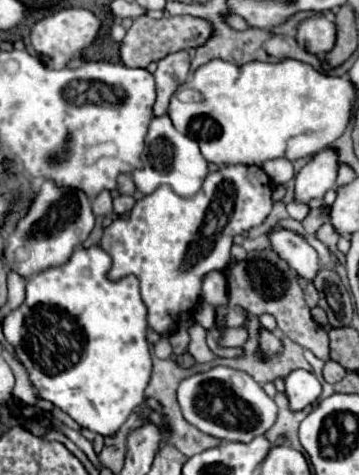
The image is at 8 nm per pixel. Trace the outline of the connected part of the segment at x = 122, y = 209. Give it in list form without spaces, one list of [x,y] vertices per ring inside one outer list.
[[[116,195],[114,197],[114,213],[116,215],[126,215],[130,213],[130,209],[136,205],[134,197],[128,197],[128,195]]]

